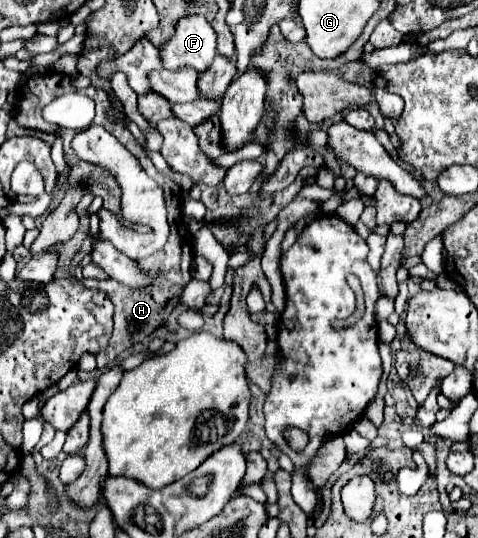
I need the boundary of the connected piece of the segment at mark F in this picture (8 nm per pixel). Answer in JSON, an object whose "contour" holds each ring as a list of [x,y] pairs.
{"contour":[[[185,16],[177,22],[173,36],[159,48],[163,66],[173,70],[189,64],[203,72],[217,54],[215,40],[217,36],[203,16]]]}

